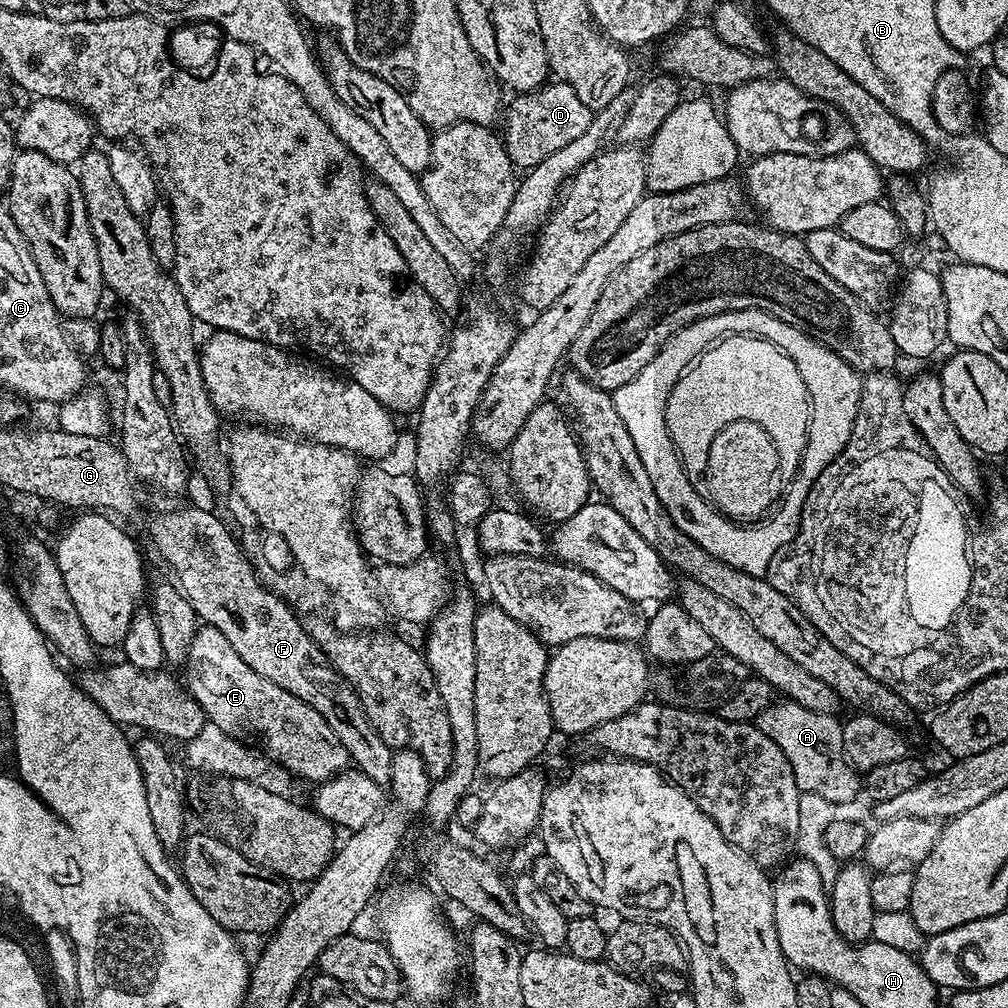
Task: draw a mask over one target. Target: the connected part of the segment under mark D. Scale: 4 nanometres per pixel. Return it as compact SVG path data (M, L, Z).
M545 82L530 92L521 92L511 98L508 109L504 108L502 112L502 139L508 157L517 169L532 169L550 154L562 151L591 125L594 117L593 109L588 108L586 102L582 102L582 98L563 82Z

